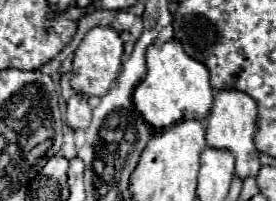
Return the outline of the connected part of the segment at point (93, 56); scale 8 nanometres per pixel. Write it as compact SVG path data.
M94 27L90 29L82 43L78 45L76 53L74 53L74 61L72 61L72 87L76 93L80 95L96 95L96 97L104 97L112 83L116 83L120 71L122 71L122 39L116 35L114 29L110 27Z

